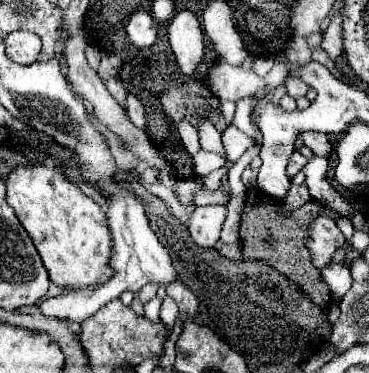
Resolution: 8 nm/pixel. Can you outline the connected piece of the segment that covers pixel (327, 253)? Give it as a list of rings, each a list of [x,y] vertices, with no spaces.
[[[318,215],[310,223],[306,246],[311,253],[314,266],[318,269],[322,269],[328,261],[332,261],[334,251],[338,247],[342,247],[344,243],[346,243],[346,239],[334,219]]]

